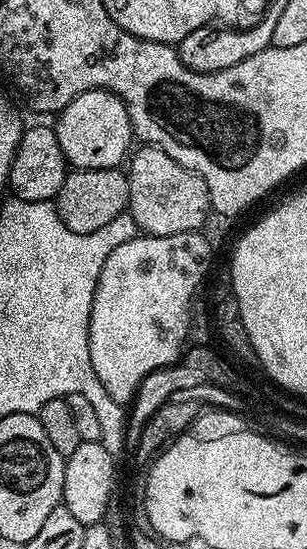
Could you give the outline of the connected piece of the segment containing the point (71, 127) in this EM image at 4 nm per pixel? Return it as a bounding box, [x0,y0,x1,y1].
[55,91,135,171]

